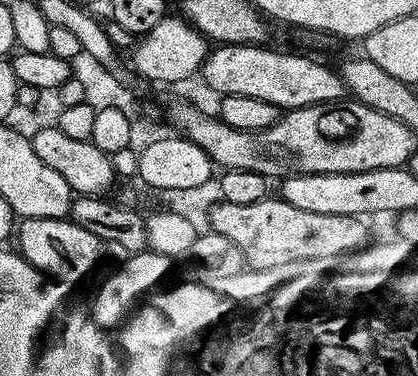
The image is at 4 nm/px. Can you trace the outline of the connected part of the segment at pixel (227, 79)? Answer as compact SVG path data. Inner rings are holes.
M220 44L207 51L200 69L200 80L203 80L219 97L239 96L240 98L260 98L272 102L279 110L307 108L313 104L332 104L343 99L344 85L341 75L334 72L310 56L297 56L294 52L273 52L270 46L256 44Z

